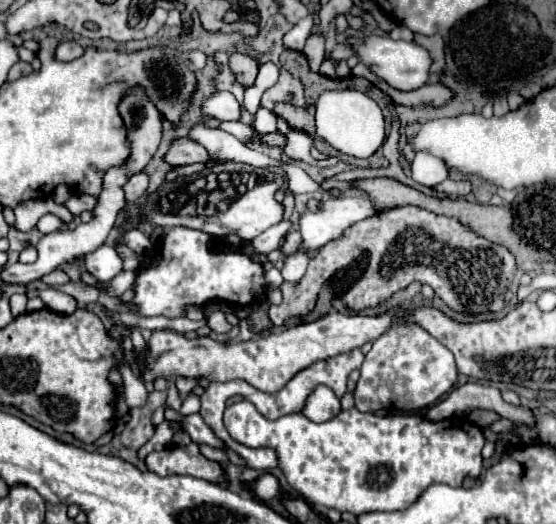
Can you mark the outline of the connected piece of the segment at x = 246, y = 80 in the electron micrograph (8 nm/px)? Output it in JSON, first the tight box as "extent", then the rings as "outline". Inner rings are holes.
{"extent":[230,53,258,89],"outline":[[[234,53],[234,55],[230,55],[230,71],[236,75],[236,81],[248,89],[256,81],[258,63],[244,53]]]}

